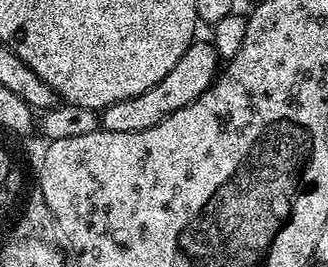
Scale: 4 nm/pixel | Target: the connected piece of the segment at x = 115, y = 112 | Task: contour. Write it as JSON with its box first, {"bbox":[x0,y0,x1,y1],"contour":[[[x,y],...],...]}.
{"bbox":[101,39,220,133],"contour":[[[202,39],[195,40],[194,44],[188,47],[188,51],[180,55],[180,63],[176,63],[176,67],[172,67],[172,71],[168,71],[168,75],[164,75],[164,79],[156,83],[156,87],[148,87],[148,91],[132,99],[120,99],[120,103],[112,103],[107,109],[101,110],[101,128],[125,133],[148,131],[148,127],[156,127],[160,119],[172,115],[172,111],[180,111],[180,107],[188,107],[188,103],[204,95],[204,91],[208,91],[219,72],[220,58],[213,44],[206,42],[205,45]]]}

